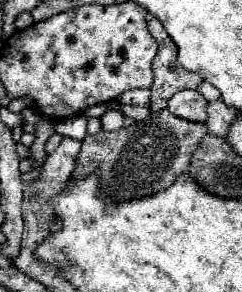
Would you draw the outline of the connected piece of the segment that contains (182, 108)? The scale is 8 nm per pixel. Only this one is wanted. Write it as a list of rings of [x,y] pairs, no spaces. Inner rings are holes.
[[[182,89],[174,93],[174,97],[168,103],[168,111],[182,119],[192,119],[196,123],[206,121],[206,99],[194,91],[194,89]]]

